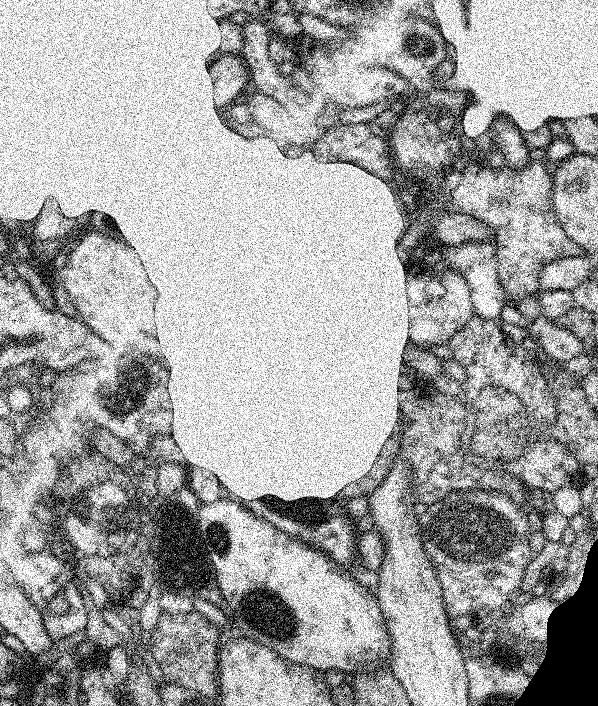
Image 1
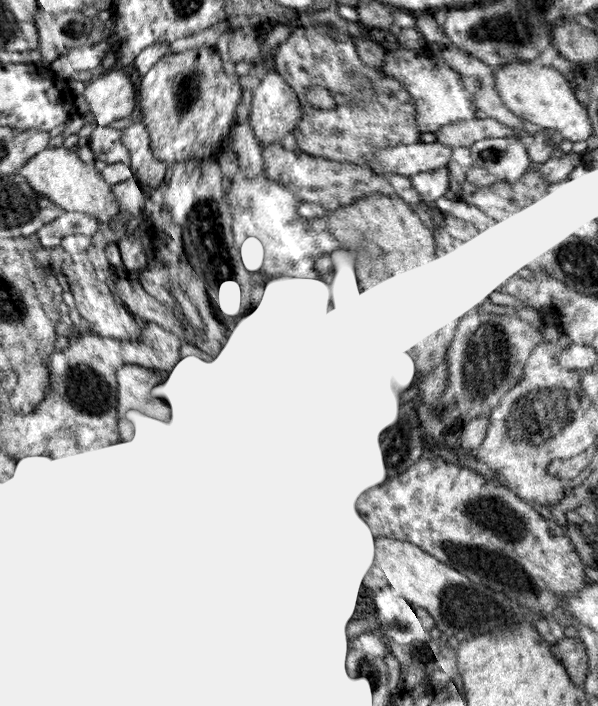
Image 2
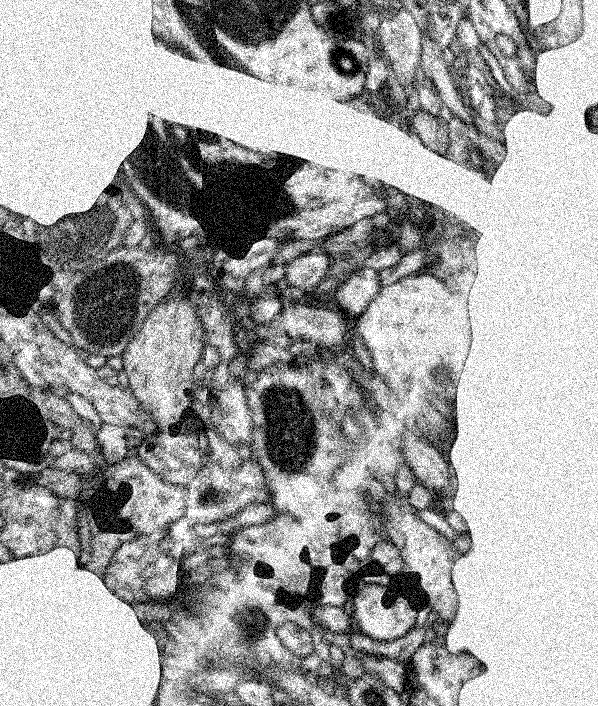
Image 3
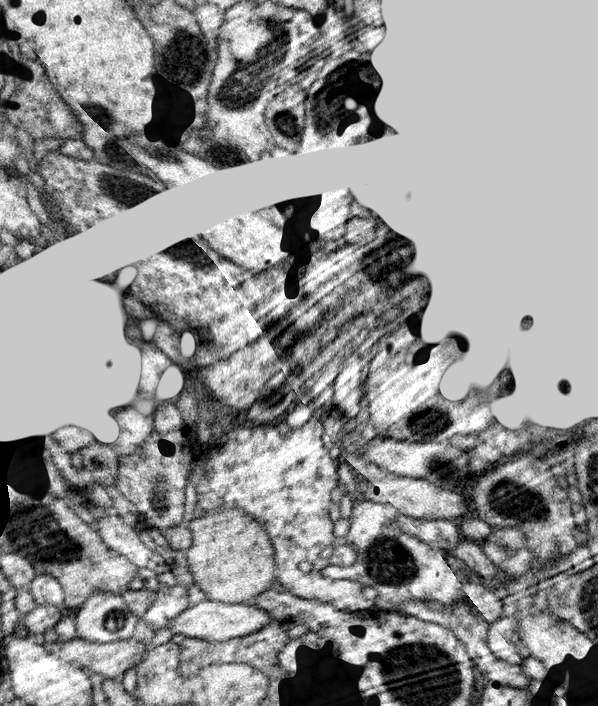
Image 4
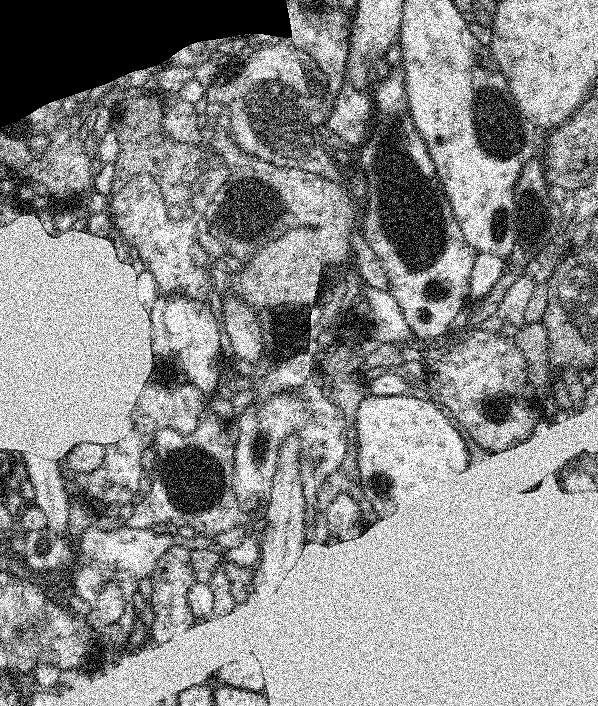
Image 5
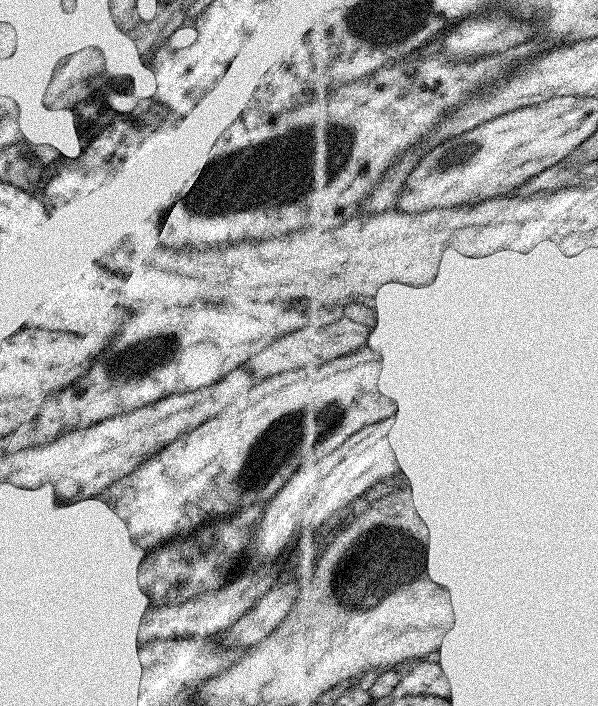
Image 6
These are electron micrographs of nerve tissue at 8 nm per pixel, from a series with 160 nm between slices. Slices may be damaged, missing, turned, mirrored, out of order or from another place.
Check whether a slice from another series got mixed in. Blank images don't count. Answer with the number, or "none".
6

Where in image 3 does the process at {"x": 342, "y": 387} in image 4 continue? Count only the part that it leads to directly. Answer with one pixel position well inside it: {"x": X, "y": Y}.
{"x": 354, "y": 293}

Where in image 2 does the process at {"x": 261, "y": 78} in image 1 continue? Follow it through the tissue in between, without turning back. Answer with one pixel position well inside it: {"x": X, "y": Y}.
{"x": 187, "y": 103}

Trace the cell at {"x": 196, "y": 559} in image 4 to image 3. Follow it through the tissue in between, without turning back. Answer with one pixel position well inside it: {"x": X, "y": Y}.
{"x": 159, "y": 362}

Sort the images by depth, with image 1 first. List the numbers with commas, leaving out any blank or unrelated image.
1, 5, 3, 2, 4

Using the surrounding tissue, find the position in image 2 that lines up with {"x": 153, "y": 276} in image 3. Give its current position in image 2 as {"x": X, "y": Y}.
{"x": 443, "y": 411}

